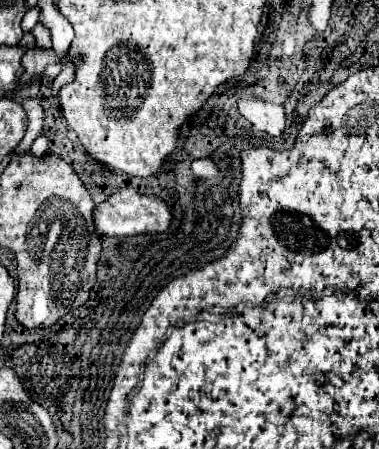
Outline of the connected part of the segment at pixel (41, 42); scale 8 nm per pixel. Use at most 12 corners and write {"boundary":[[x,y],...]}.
{"boundary":[[42,24],[32,28],[38,48],[52,48],[50,30]]}

